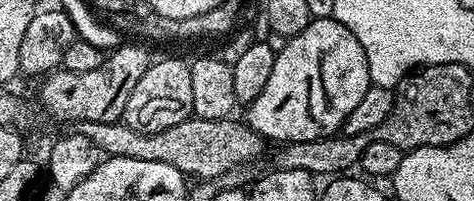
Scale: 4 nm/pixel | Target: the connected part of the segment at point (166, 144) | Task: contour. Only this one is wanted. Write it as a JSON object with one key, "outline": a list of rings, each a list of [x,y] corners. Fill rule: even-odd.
{"outline":[[[189,117],[184,121],[180,121],[178,125],[173,125],[170,129],[164,129],[163,132],[145,135],[137,132],[123,121],[109,123],[108,121],[84,121],[77,124],[77,134],[88,137],[88,141],[92,141],[92,145],[96,145],[96,149],[102,151],[106,157],[132,157],[136,161],[164,161],[168,165],[172,165],[181,171],[183,176],[189,177],[194,181],[218,181],[221,180],[224,173],[228,173],[237,167],[245,168],[246,163],[250,163],[253,159],[258,159],[262,155],[262,146],[264,140],[245,122],[239,121],[237,118],[227,117],[225,119],[200,119],[197,117]]]}

